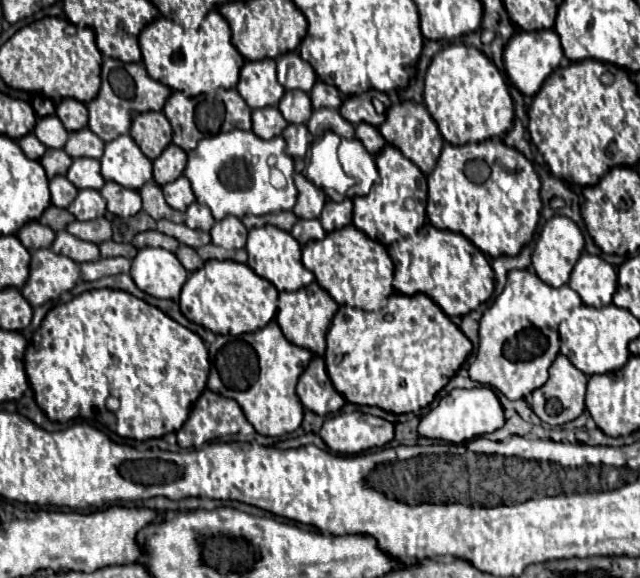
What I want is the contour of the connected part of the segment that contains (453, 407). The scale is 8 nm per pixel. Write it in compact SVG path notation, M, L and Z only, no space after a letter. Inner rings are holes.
M479 386L471 390L451 390L445 398L439 400L439 404L427 412L421 422L419 422L419 434L425 438L437 438L437 440L447 440L447 442L465 442L489 432L499 430L505 424L503 408L495 396L493 390Z

